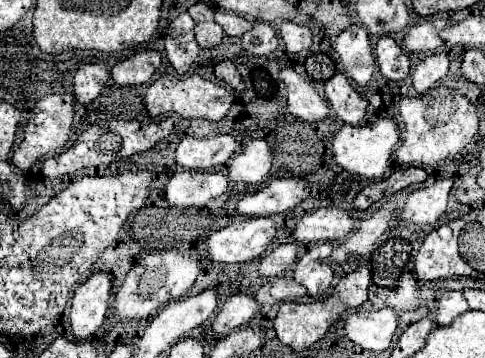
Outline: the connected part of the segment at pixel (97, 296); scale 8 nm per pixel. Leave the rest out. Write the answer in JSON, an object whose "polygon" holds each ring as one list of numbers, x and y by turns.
{"polygon":[[96,272,76,288,70,310,70,324,76,340,90,338,102,326,110,294,112,276,108,272]]}

